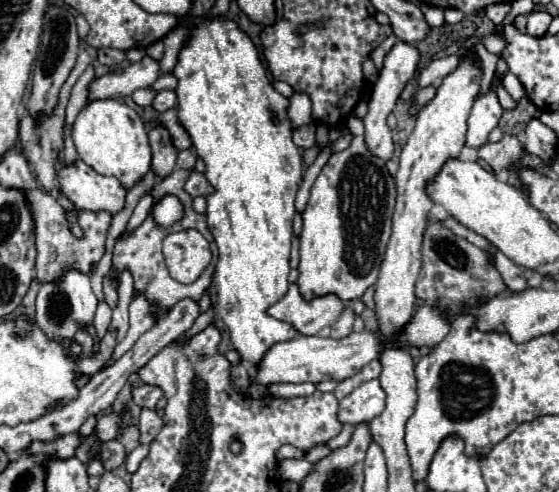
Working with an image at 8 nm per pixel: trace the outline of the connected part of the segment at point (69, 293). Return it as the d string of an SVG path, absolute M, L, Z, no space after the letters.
M68 271L60 281L54 283L42 283L38 297L36 297L36 325L46 333L50 341L66 343L70 341L70 353L78 361L80 359L80 349L82 345L74 341L76 333L86 331L94 323L94 313L96 313L98 299L92 293L90 287L90 277L82 275L78 271Z

